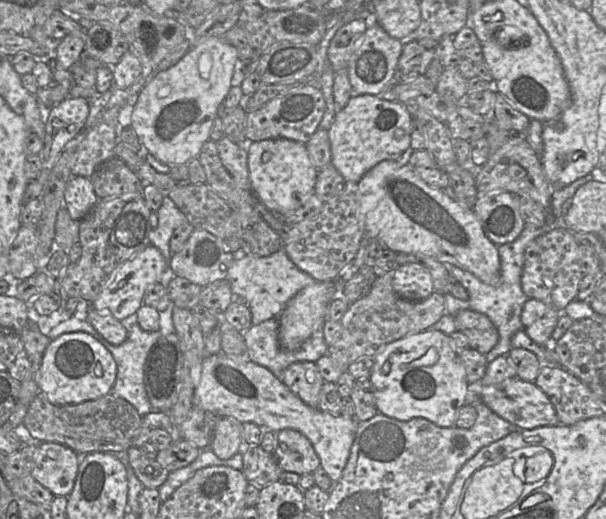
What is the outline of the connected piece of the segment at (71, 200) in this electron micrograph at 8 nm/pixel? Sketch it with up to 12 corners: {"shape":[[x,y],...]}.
{"shape":[[69,179],[69,215],[82,220],[99,200],[91,179]]}

